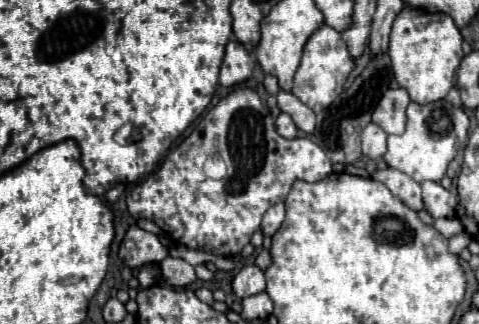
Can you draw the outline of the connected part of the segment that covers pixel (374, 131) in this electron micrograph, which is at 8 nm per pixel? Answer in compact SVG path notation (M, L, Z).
M377 124L365 126L365 130L361 132L361 148L363 148L363 154L369 156L369 158L383 156L387 152L387 134L385 134L385 130Z

